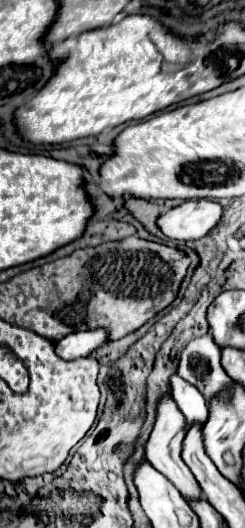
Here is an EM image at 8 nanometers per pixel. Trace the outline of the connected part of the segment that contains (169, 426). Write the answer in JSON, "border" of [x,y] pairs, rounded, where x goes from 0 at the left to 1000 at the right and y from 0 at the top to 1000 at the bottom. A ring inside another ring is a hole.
{"border":[[[669,752],[645,763],[645,790],[637,790],[637,805],[620,813],[620,824],[596,839],[596,869],[612,881],[629,881],[661,900],[678,900],[718,926],[743,934],[751,945],[767,949],[816,949],[824,945],[824,922],[808,919],[808,911],[792,907],[792,896],[776,892],[776,884],[751,877],[743,869],[743,831],[759,828],[759,797],[743,794],[718,763],[702,752]]]}

